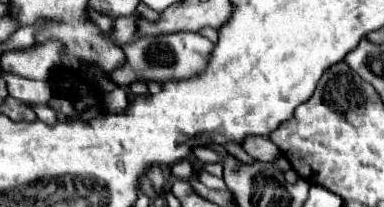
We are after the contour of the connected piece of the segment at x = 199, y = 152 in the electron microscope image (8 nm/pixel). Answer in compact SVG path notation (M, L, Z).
M194 148L192 152L194 152L194 156L196 156L200 162L208 162L208 164L220 162L220 156L218 156L214 150L210 150L210 148Z

